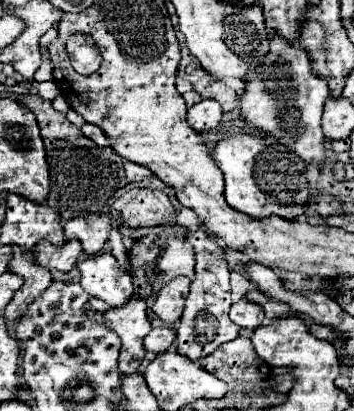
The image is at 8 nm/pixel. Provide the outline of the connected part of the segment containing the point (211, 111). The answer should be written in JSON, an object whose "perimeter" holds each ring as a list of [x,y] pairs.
{"perimeter":[[[203,99],[201,103],[189,107],[189,111],[187,111],[187,121],[197,133],[215,129],[219,125],[221,117],[223,117],[221,105],[213,99]]]}

